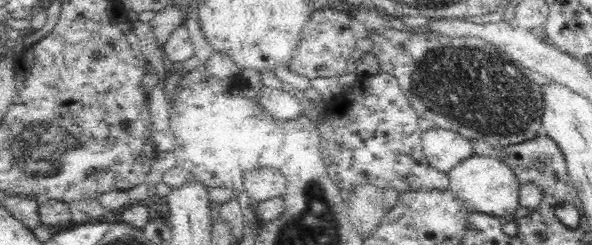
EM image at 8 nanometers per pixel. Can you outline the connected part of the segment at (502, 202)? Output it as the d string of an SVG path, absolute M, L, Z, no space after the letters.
M478 147L471 157L458 163L446 174L448 175L448 188L463 202L469 213L487 214L509 222L521 213L519 178L493 151Z

